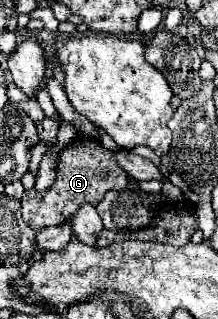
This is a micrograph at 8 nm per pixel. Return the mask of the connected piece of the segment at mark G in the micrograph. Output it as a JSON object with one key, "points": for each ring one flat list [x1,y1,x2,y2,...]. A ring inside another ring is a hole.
{"points":[[78,132,70,144,60,152,58,164,56,164,56,180,50,188,38,192,28,190,22,196,22,218,32,230,58,226,68,220,80,210,84,204,96,206,104,200,104,194,110,190,124,190,128,186,126,172,120,168,120,164,114,158,114,150,108,150,100,144,100,140,90,138,82,132]]}

